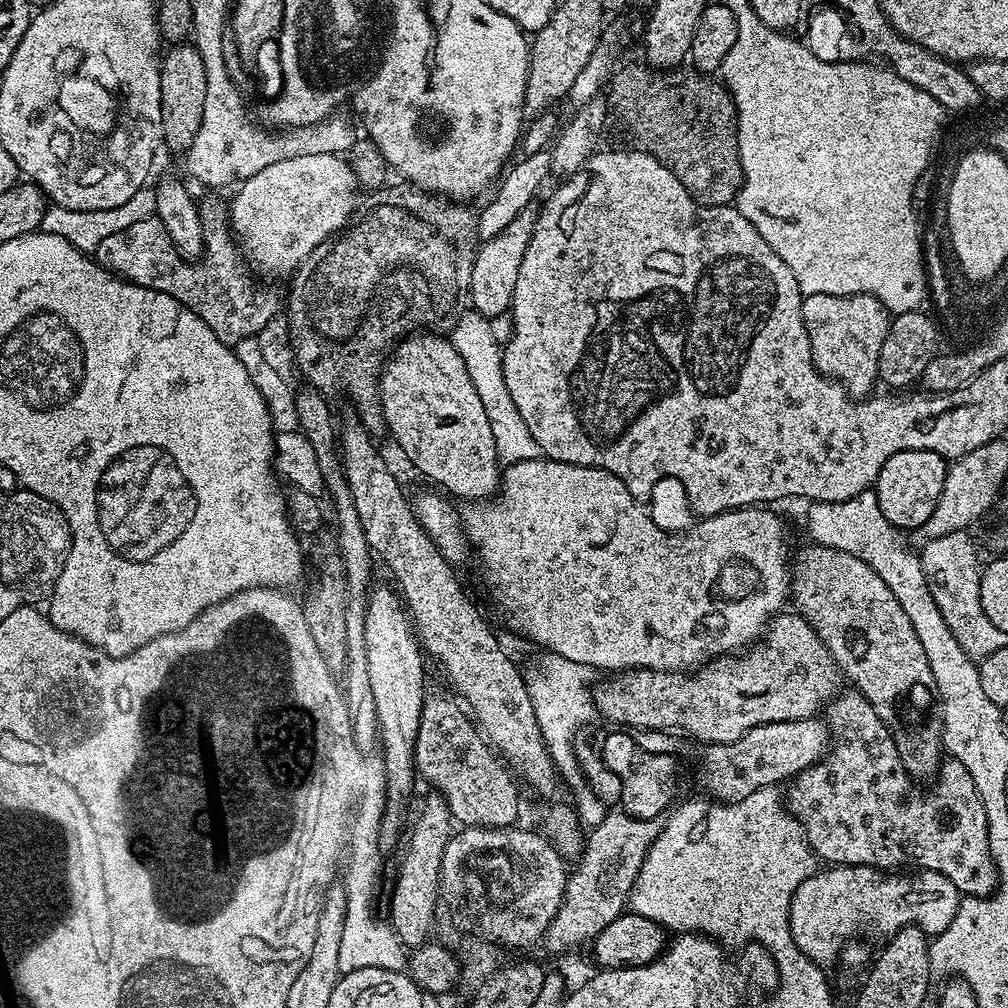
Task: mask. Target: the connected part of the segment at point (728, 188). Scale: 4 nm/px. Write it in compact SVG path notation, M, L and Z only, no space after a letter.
M628 64L624 69L617 71L611 77L610 87L607 89L606 97L610 105L611 115L620 119L620 124L637 140L639 147L645 152L649 152L654 158L658 158L658 162L662 162L662 166L666 166L674 174L674 178L678 178L678 182L682 182L682 186L686 186L686 190L700 204L706 204L710 208L722 208L731 205L736 197L740 194L740 187L744 185L744 171L742 170L742 162L740 161L740 151L738 150L738 126L736 125L736 101L733 100L731 92L719 79L713 78L708 74L701 74L695 70L687 70L688 72L680 72L684 70L664 70L659 74L654 74L653 69L648 66L644 68L635 68L634 65Z

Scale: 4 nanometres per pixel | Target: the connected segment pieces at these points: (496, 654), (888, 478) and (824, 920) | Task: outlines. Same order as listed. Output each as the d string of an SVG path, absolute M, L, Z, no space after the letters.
M356 414L346 417L344 424L342 420L342 427L338 432L338 443L344 461L344 476L348 480L352 501L357 507L357 516L361 519L361 528L365 532L368 546L377 557L380 555L384 559L385 566L392 571L397 584L395 587L406 603L407 611L418 631L418 638L423 649L429 657L434 656L448 671L453 686L464 695L463 703L470 709L475 723L489 745L507 761L518 776L520 774L536 791L544 794L554 791L556 784L558 786L558 775L555 764L547 752L546 742L542 738L542 730L538 726L538 718L530 702L523 671L519 667L516 669L515 662L500 649L499 638L488 629L483 614L476 609L475 602L464 593L459 578L452 573L455 572L453 565L436 554L424 556L423 546L416 544L416 540L425 539L424 527L416 519L413 505L404 497L404 492L400 489L395 474L388 469L387 462L376 453L376 444L372 441L371 434L360 423L362 423L361 417Z
M902 450L882 466L874 485L882 514L901 530L915 530L934 514L946 482L949 465L943 456L930 450Z
M834 864L825 869L802 881L788 907L790 934L798 950L815 964L828 966L859 932L883 941L900 928L915 924L926 934L935 934L946 930L958 914L962 894L941 872L885 870L865 864Z

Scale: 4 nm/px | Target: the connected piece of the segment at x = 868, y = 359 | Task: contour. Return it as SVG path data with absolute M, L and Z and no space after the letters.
M810 294L804 296L802 318L806 322L816 369L824 376L839 380L849 397L867 397L873 391L871 388L878 384L878 354L882 350L882 342L886 342L890 323L890 313L883 302L862 294Z

